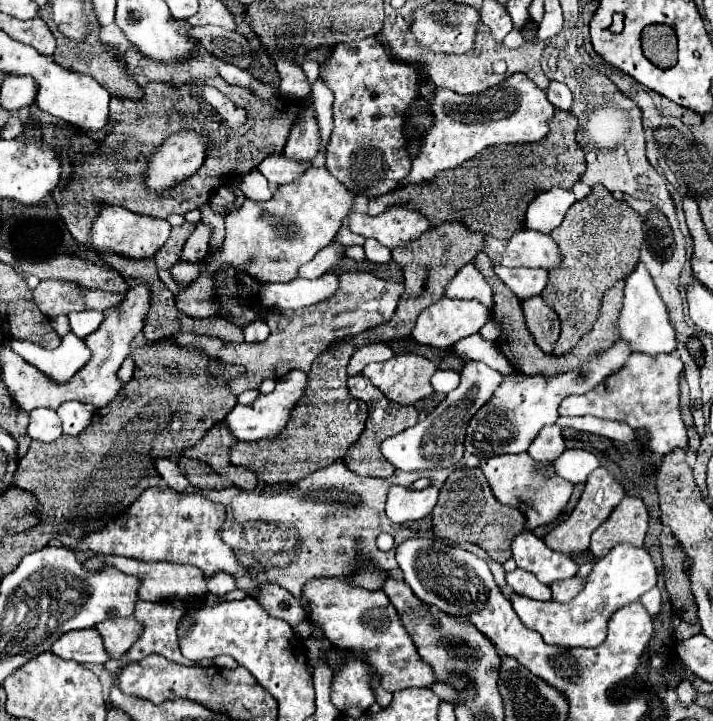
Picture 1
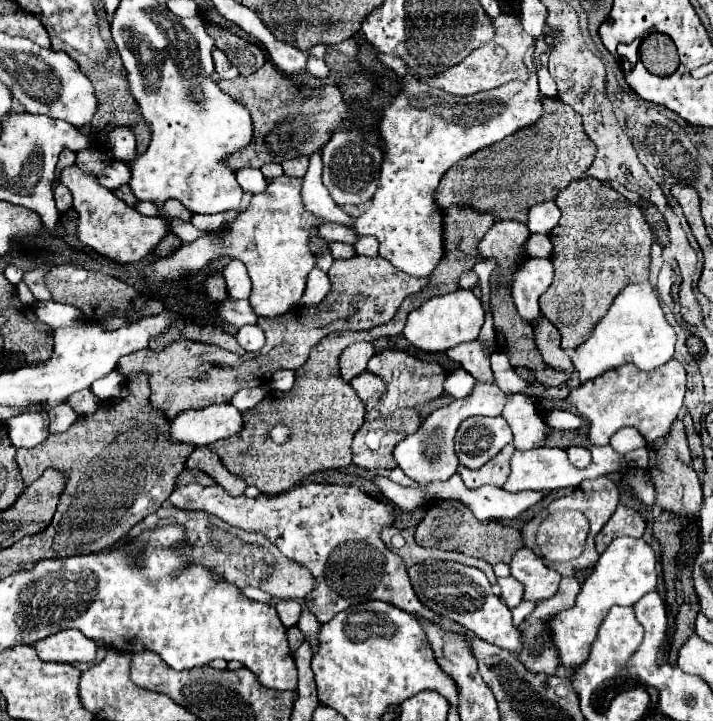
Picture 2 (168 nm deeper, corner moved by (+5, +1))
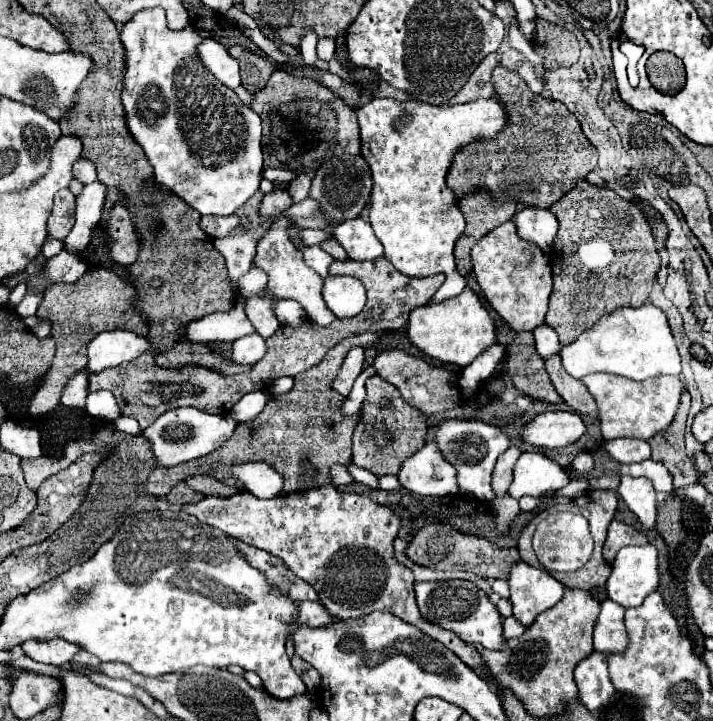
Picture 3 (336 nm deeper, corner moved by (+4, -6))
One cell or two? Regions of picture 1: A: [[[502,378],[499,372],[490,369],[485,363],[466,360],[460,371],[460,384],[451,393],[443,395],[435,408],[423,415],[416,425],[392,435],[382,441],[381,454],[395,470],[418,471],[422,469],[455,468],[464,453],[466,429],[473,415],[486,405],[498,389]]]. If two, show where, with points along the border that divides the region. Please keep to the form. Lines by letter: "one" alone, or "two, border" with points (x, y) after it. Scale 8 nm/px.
A: one

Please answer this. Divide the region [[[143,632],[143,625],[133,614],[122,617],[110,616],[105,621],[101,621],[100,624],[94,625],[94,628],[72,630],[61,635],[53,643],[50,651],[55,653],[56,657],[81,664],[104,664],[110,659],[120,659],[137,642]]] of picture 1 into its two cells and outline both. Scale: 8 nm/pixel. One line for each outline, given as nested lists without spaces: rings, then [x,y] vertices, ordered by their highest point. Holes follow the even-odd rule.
[[[132,614],[131,616],[110,616],[100,624],[94,625],[97,632],[103,637],[105,649],[112,659],[120,659],[141,637],[143,625]]]
[[[95,628],[68,631],[53,643],[50,651],[56,657],[81,664],[104,664],[112,659]]]

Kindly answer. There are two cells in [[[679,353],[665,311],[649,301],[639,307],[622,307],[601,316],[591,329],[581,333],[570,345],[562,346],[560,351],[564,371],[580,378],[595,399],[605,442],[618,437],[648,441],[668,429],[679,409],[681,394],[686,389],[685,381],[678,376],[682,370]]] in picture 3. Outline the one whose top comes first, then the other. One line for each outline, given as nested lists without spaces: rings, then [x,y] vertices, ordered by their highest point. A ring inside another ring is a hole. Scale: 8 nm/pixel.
[[[649,301],[639,307],[622,307],[601,316],[591,329],[581,333],[570,345],[562,346],[560,351],[564,371],[574,378],[610,373],[634,381],[679,375],[682,370],[679,353],[665,311]]]
[[[595,373],[580,378],[595,399],[600,430],[605,442],[618,437],[633,437],[648,441],[671,425],[681,394],[686,389],[685,381],[678,375],[651,377],[634,381],[627,377],[610,373]]]

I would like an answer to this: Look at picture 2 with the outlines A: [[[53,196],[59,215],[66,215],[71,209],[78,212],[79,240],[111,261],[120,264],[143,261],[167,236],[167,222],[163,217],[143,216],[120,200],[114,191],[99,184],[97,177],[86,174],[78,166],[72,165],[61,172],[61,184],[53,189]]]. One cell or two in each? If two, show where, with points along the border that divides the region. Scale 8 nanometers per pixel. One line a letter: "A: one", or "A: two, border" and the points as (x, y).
A: two, border (61, 184), (69, 189), (73, 208)

